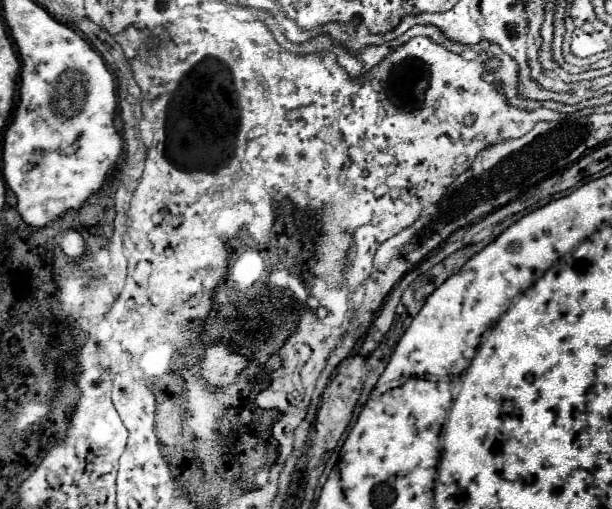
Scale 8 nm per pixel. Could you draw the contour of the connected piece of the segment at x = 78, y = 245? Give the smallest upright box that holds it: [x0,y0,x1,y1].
[60,230,86,260]

